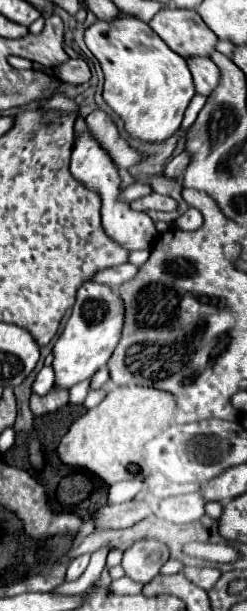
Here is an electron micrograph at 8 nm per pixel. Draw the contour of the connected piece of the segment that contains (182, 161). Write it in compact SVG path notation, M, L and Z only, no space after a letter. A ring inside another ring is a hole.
M189 151L179 153L177 157L173 157L173 159L169 161L169 165L167 165L167 169L165 169L165 177L169 177L169 179L181 177L189 163L191 163L191 153L189 153Z

